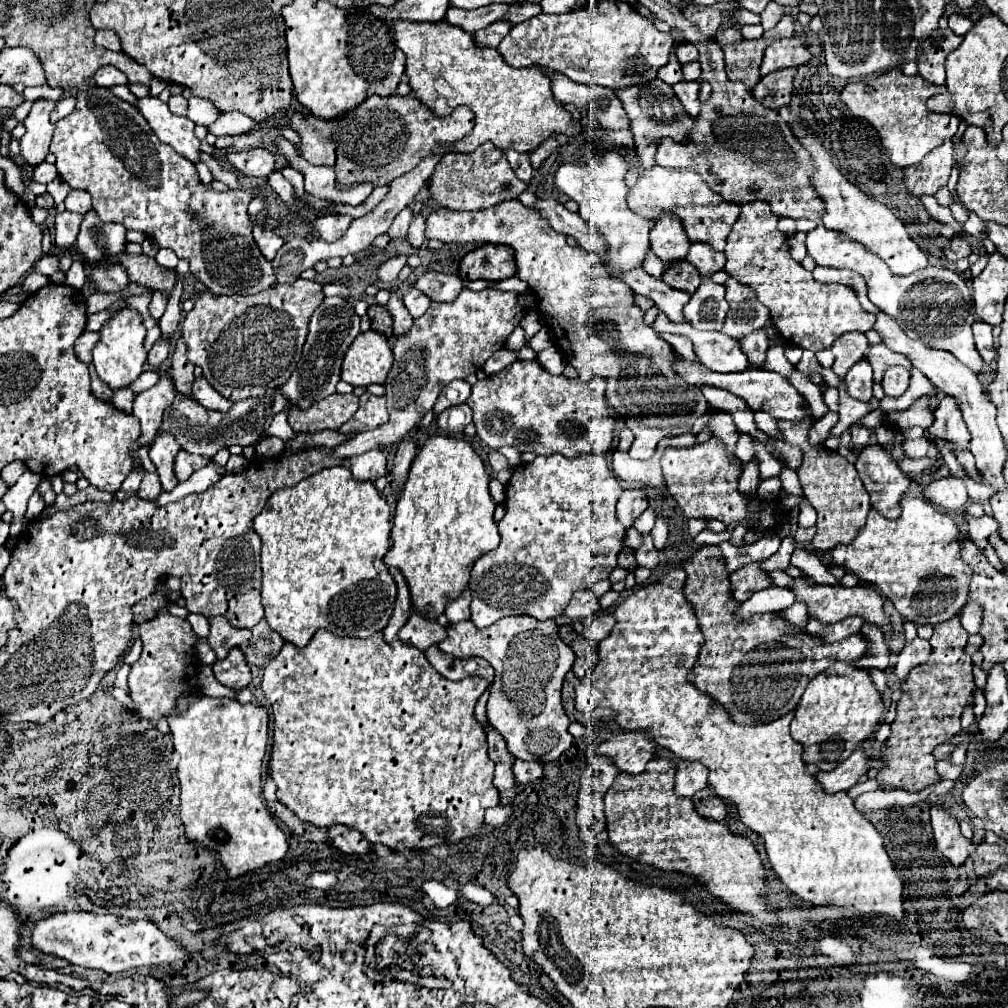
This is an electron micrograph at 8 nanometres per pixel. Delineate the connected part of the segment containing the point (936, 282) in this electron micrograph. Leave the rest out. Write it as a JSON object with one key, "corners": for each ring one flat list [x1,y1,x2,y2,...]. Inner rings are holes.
{"corners":[[823,224,807,232,805,244,807,244,807,254,819,266,849,268,859,272,869,286,871,302,877,308,881,308,885,314,893,316,899,322,899,326,907,332,909,338,935,338,939,336,941,328,945,328,947,352,951,352,959,362,969,366,973,372,981,372,983,360,975,350,973,334,971,334,971,324,977,320,975,306,973,306,971,290,961,274,947,268,927,266,909,276,895,276,891,274,889,266,881,258,875,258,875,254,867,250,867,246,859,246,859,242,845,240,843,234,839,234,839,230,827,230]]}

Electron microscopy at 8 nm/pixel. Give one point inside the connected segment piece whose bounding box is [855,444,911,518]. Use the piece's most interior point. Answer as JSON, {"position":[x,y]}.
{"position":[885,483]}

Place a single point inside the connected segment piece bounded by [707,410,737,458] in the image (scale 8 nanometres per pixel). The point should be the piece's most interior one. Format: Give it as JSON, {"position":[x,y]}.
{"position":[720,424]}

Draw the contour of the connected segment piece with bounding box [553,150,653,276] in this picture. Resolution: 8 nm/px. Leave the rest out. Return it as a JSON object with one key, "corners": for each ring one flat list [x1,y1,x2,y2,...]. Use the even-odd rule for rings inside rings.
{"corners":[[605,150,599,158,589,162,565,162,555,172,555,186,559,192,567,194,571,200,579,204,579,214,583,220,593,226,595,230,605,234,607,246,609,246,609,274,617,276,617,272,627,272,639,266,649,250,649,230,653,228,651,220,641,218,627,206,627,192,625,186,625,174,629,170,629,164,623,154,617,150]]}

